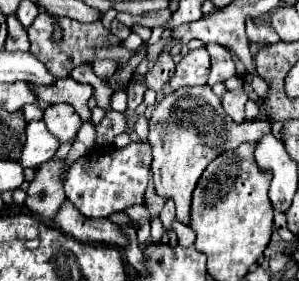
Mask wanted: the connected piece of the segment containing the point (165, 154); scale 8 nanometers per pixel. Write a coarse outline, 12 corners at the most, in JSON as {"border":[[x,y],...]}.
{"border":[[208,85],[166,95],[150,115],[156,193],[190,223],[212,159],[272,133],[234,123]]}

